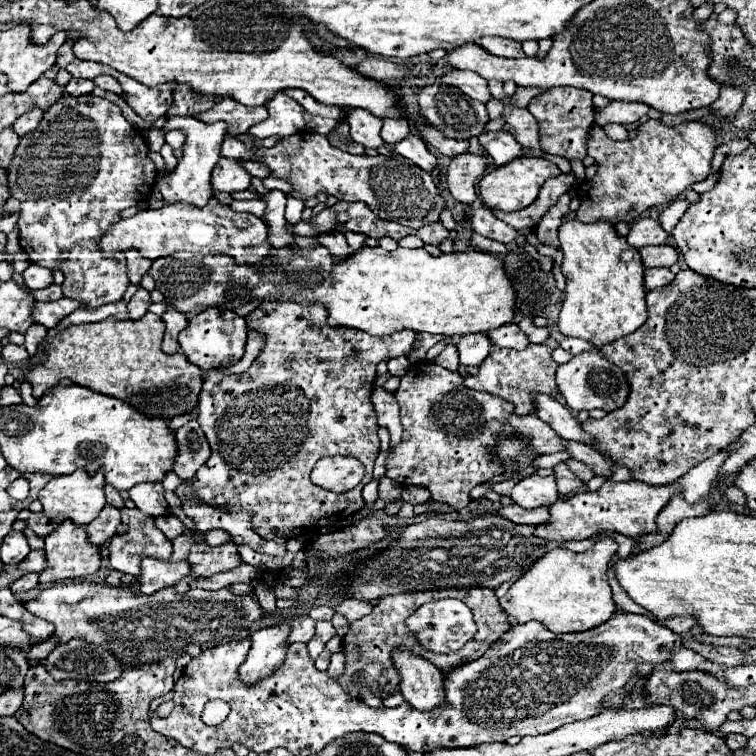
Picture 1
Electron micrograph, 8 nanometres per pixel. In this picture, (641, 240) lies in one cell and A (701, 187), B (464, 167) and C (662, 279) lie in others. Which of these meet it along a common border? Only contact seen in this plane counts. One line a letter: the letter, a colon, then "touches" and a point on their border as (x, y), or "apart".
A: apart
B: apart
C: apart

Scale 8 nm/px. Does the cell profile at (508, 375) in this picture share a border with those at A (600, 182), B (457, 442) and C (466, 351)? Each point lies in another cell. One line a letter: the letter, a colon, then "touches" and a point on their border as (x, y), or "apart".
A: apart
B: touches (498, 397)
C: touches (486, 357)

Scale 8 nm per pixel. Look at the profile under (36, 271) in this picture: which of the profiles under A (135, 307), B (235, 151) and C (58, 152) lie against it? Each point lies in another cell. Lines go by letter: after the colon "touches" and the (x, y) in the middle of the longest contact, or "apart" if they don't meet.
A: apart
B: apart
C: touches (42, 265)

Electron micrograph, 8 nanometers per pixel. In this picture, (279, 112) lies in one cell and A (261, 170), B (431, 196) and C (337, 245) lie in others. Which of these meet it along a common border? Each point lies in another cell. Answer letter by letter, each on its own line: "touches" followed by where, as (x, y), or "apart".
A: apart
B: touches (292, 134)
C: apart

